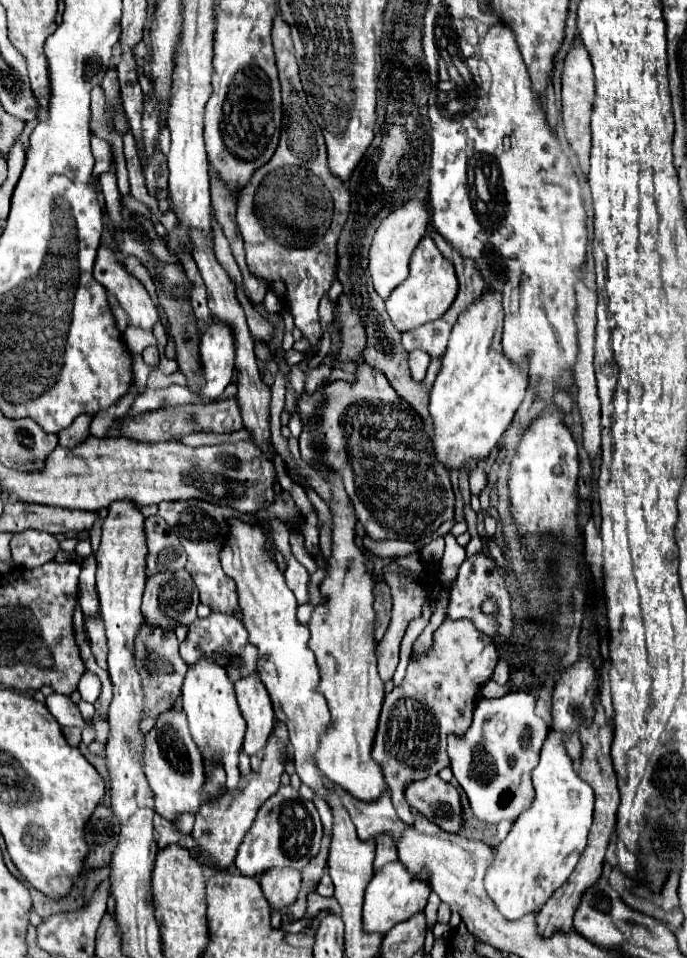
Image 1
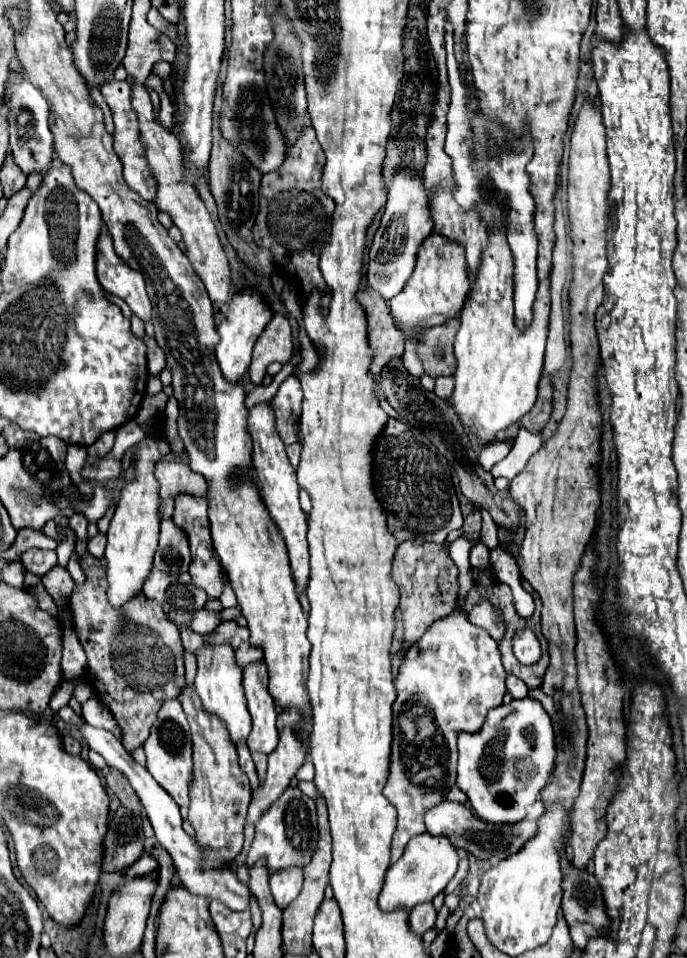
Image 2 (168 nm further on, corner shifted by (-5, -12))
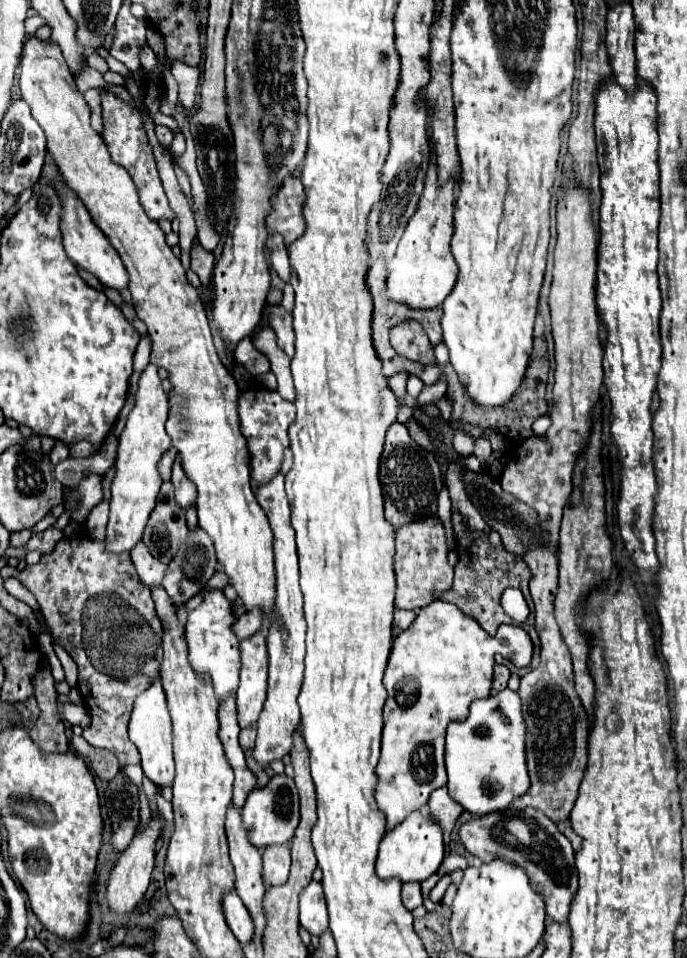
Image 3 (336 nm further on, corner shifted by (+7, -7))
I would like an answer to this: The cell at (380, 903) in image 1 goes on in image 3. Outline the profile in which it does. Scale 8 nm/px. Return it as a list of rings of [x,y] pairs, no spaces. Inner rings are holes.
[[[423,812],[409,814],[395,830],[383,836],[379,844],[379,856],[377,856],[377,876],[381,880],[397,878],[403,884],[405,882],[423,882],[429,876],[433,876],[439,870],[439,864],[443,860],[443,834],[441,828],[435,826]]]

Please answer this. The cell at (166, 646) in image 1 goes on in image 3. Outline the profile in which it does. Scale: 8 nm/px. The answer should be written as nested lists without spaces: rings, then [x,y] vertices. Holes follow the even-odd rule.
[[[77,536],[61,540],[51,554],[43,556],[39,564],[25,566],[15,576],[37,598],[45,626],[53,640],[63,646],[79,666],[79,692],[81,698],[85,698],[85,706],[91,714],[91,726],[83,730],[83,738],[95,748],[111,750],[121,766],[139,764],[139,752],[127,736],[127,724],[139,692],[143,692],[147,686],[151,686],[153,680],[159,678],[163,660],[163,624],[157,618],[151,590],[141,584],[131,556],[109,554],[103,542],[91,540],[87,536]]]

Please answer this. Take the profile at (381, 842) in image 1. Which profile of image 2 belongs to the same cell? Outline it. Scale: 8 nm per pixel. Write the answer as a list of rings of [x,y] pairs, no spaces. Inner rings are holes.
[[[453,611],[451,615],[443,617],[443,619],[437,619],[425,633],[423,637],[405,653],[405,659],[399,667],[399,673],[395,677],[395,689],[397,689],[397,701],[393,703],[393,753],[391,753],[391,771],[389,771],[389,779],[387,779],[387,785],[383,789],[383,795],[387,797],[387,801],[397,809],[397,829],[395,829],[395,835],[393,835],[393,845],[391,845],[391,863],[395,863],[401,855],[403,855],[403,849],[407,845],[407,841],[415,835],[421,835],[425,833],[425,823],[423,823],[423,815],[433,809],[435,805],[439,805],[443,801],[443,797],[453,789],[455,785],[455,767],[457,767],[457,735],[461,731],[479,731],[479,727],[483,725],[483,719],[487,715],[489,709],[501,705],[503,701],[503,695],[507,691],[505,687],[505,679],[507,679],[507,673],[503,671],[503,665],[501,665],[501,655],[499,655],[499,647],[497,647],[497,641],[487,635],[487,631],[483,631],[481,627],[473,625],[465,613],[461,611]]]

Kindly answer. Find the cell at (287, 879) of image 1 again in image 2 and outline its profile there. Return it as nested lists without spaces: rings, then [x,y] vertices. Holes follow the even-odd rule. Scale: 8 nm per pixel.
[[[285,867],[279,869],[271,875],[271,893],[275,897],[275,903],[279,909],[285,909],[299,893],[303,887],[303,871],[299,867]]]

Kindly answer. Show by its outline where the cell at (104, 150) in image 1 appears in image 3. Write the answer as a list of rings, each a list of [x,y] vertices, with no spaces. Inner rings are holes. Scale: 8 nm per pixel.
[[[37,36],[25,42],[19,88],[47,136],[47,152],[59,166],[65,184],[81,198],[129,272],[135,312],[145,322],[151,338],[151,364],[165,368],[173,384],[167,394],[167,434],[181,454],[187,478],[197,486],[199,526],[213,540],[217,562],[229,576],[229,584],[235,588],[243,608],[247,612],[253,608],[263,610],[265,618],[273,620],[281,636],[287,638],[283,622],[275,618],[273,530],[251,488],[251,456],[237,416],[239,388],[217,356],[205,304],[197,288],[187,280],[181,260],[165,242],[165,232],[141,208],[131,176],[111,160],[105,142],[91,128],[91,108],[77,90],[59,46]]]

